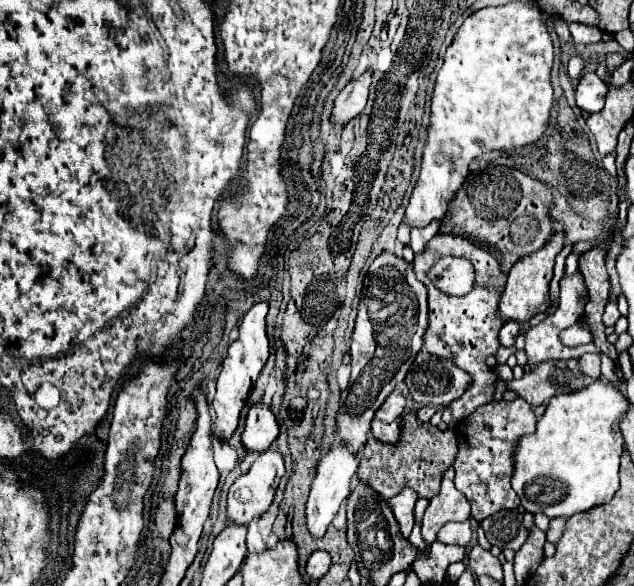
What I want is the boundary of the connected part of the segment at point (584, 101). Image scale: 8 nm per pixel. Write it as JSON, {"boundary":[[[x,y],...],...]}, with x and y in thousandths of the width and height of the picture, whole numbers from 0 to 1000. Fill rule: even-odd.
{"boundary":[[[923,125],[907,152],[910,183],[926,193],[945,193],[954,179],[954,162],[957,145],[938,125]]]}

